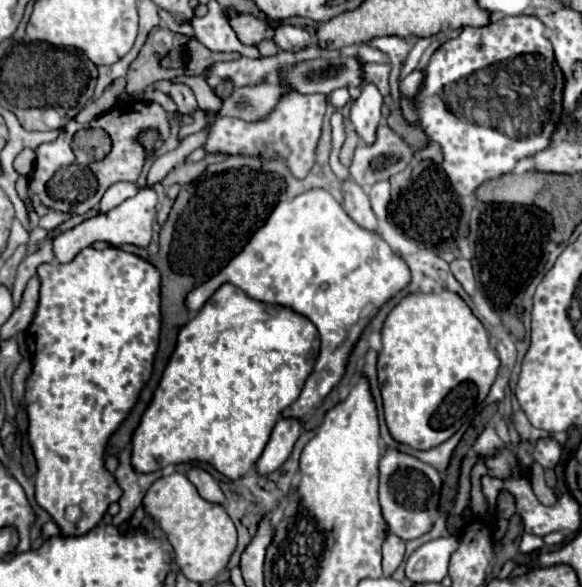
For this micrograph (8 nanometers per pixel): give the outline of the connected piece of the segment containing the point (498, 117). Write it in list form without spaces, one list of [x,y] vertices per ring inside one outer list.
[[[510,16],[488,26],[468,26],[454,40],[444,42],[426,66],[424,86],[416,98],[400,102],[404,116],[412,124],[420,124],[430,140],[438,142],[444,152],[442,170],[448,174],[452,188],[468,196],[486,180],[510,174],[514,166],[528,156],[548,148],[552,134],[560,122],[564,94],[564,74],[556,64],[552,44],[546,38],[546,26],[536,16]]]

